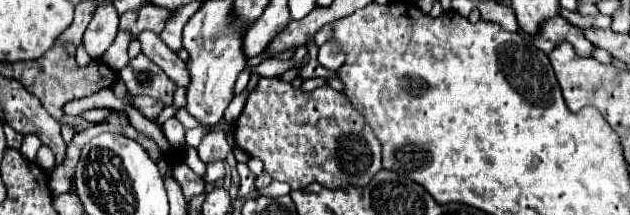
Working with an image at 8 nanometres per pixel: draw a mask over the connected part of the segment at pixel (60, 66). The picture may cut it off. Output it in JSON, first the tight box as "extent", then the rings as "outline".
{"extent":[29,44,117,118],"outline":[[[55,44],[47,54],[43,54],[39,60],[35,60],[35,88],[29,90],[33,96],[43,102],[43,108],[53,116],[53,118],[63,118],[63,104],[75,98],[83,98],[89,94],[99,92],[101,88],[111,86],[117,80],[117,72],[113,72],[107,64],[103,62],[91,62],[83,68],[75,64],[75,58],[67,56],[61,44]]]}

